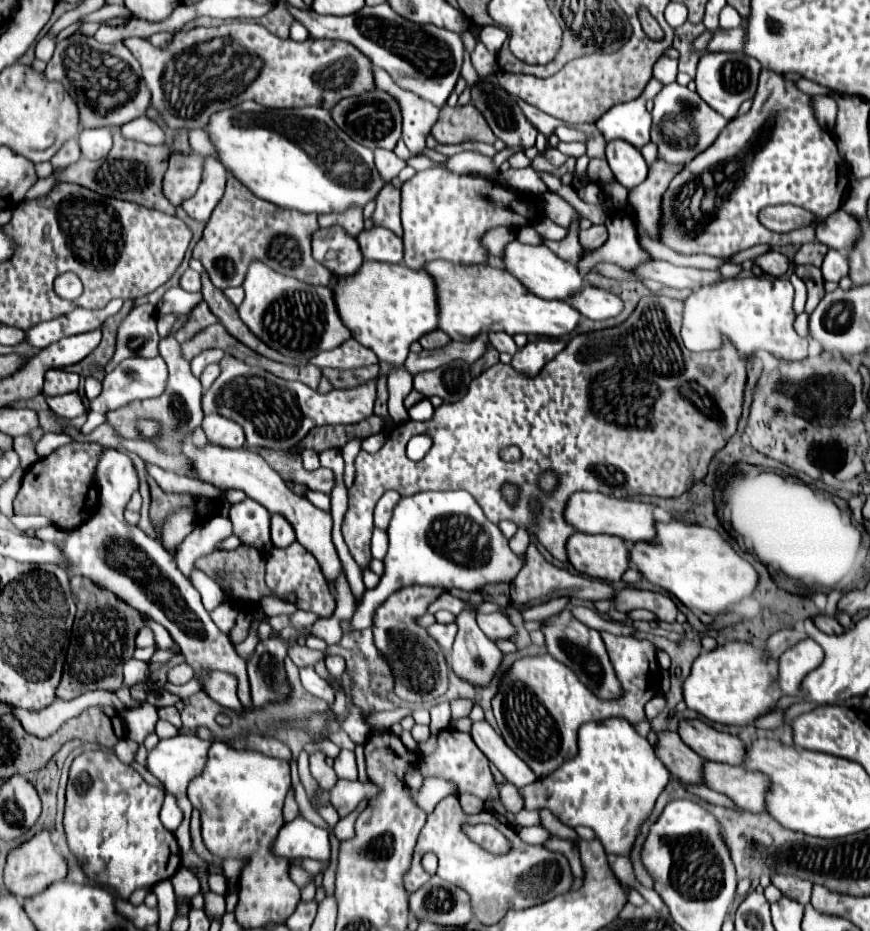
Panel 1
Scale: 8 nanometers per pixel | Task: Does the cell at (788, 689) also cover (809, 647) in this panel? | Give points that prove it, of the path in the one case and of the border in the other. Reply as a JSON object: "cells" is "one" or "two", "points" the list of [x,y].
{"cells":"one","points":[[797,668]]}

